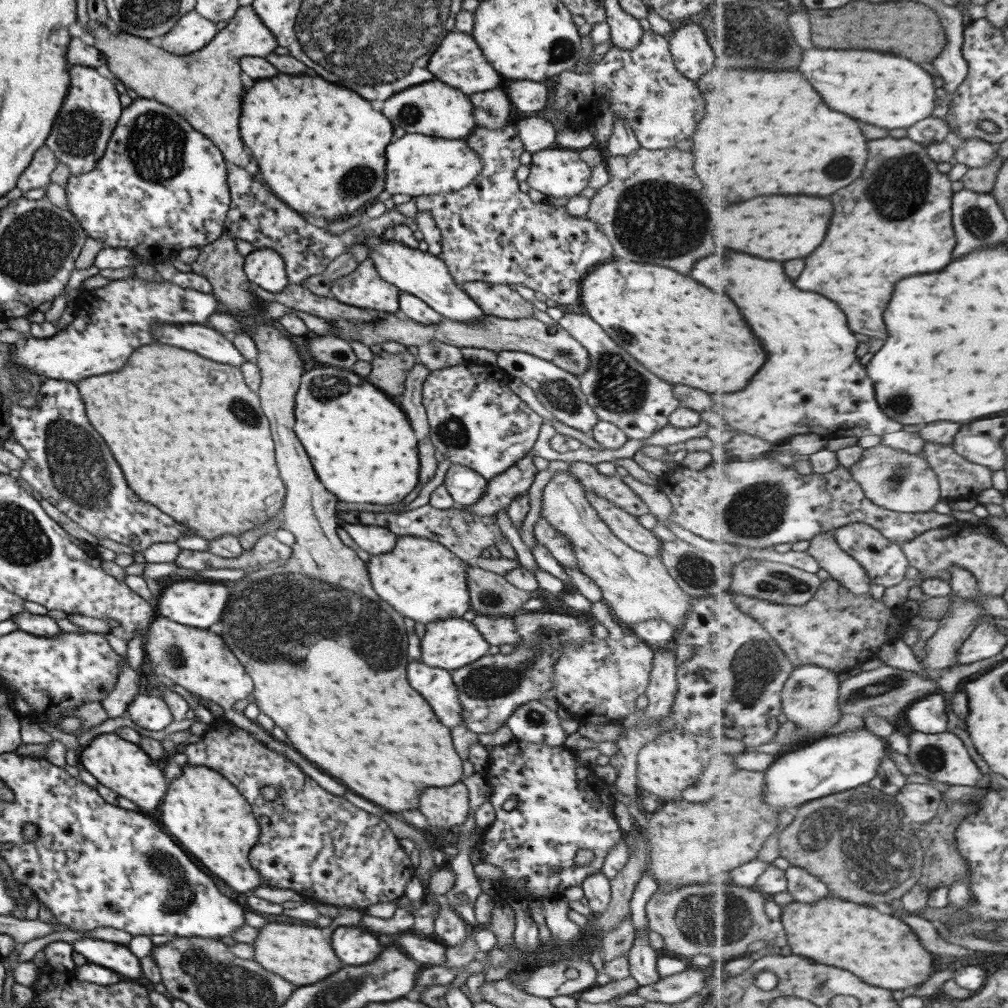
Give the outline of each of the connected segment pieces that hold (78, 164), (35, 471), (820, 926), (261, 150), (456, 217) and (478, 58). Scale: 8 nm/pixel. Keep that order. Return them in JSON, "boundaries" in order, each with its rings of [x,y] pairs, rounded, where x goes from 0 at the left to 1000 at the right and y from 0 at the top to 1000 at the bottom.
{"boundaries":[[[[70,64],[66,71],[68,87],[44,144],[55,155],[57,162],[61,161],[68,167],[69,175],[76,175],[88,171],[101,156],[122,108],[112,79],[102,69]]],[[[44,376],[35,401],[29,405],[9,401],[7,415],[10,431],[27,449],[19,463],[19,473],[35,490],[96,536],[108,535],[132,547],[143,547],[152,539],[172,538],[191,531],[188,524],[178,522],[169,512],[130,488],[108,444],[86,421],[82,399],[72,379]]],[[[818,890],[808,896],[794,896],[787,893],[786,896],[777,899],[775,918],[783,937],[789,946],[803,948],[813,952],[814,956],[828,956],[830,960],[840,960],[848,964],[852,970],[860,972],[862,976],[872,976],[874,980],[884,982],[896,982],[902,979],[912,979],[922,972],[929,958],[929,948],[918,941],[916,935],[900,917],[888,907],[876,907],[870,901],[862,901],[864,898],[844,897],[836,895],[834,891]]],[[[275,73],[271,77],[265,79],[255,79],[241,95],[241,103],[239,103],[239,115],[237,115],[237,133],[241,143],[249,149],[249,155],[253,157],[253,161],[257,163],[257,171],[259,177],[263,179],[263,183],[276,197],[279,197],[283,203],[290,209],[309,212],[314,216],[328,216],[329,218],[340,217],[358,206],[372,199],[374,192],[381,188],[380,185],[380,167],[382,167],[382,157],[380,157],[380,149],[382,145],[388,141],[388,123],[384,121],[382,115],[378,115],[374,109],[368,107],[368,103],[364,99],[360,99],[358,95],[354,95],[352,91],[344,89],[344,87],[336,87],[334,83],[328,83],[316,75],[287,75],[287,73]]],[[[504,123],[499,127],[477,127],[472,125],[466,133],[461,137],[462,144],[475,156],[478,161],[478,169],[475,170],[474,175],[463,183],[463,186],[456,188],[455,189],[439,191],[439,192],[428,192],[411,195],[412,204],[414,209],[424,209],[430,215],[431,221],[438,231],[438,250],[434,255],[441,261],[444,271],[448,274],[451,282],[458,283],[462,280],[479,279],[485,282],[513,282],[511,283],[513,287],[516,287],[521,292],[528,289],[537,290],[539,294],[549,298],[552,302],[568,302],[573,298],[575,294],[575,282],[579,274],[586,268],[584,266],[589,266],[592,262],[598,262],[600,258],[609,255],[607,252],[607,244],[603,239],[603,236],[595,229],[594,223],[589,220],[589,218],[584,218],[581,214],[566,214],[563,212],[563,209],[559,204],[550,205],[542,199],[536,201],[529,201],[523,191],[515,189],[514,181],[511,179],[511,168],[515,163],[515,153],[519,151],[519,146],[515,137],[513,137],[513,130],[510,128],[509,123]]],[[[451,30],[443,33],[436,41],[434,50],[428,54],[428,58],[424,62],[424,69],[428,71],[432,79],[453,87],[459,93],[487,89],[487,87],[491,87],[495,83],[495,73],[481,62],[481,58],[477,56],[473,44],[469,42],[469,38]]]]}

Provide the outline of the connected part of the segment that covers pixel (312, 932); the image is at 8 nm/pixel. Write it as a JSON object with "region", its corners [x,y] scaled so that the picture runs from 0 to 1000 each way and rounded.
{"region":[[[344,899],[334,900],[335,906],[329,912],[325,920],[316,923],[309,919],[295,919],[295,917],[263,917],[261,921],[255,923],[255,931],[251,933],[251,952],[267,962],[279,968],[281,972],[288,974],[293,979],[311,976],[338,960],[338,954],[332,950],[328,938],[326,938],[326,929],[330,921],[337,918],[352,918],[357,915],[359,906],[348,903]]]}

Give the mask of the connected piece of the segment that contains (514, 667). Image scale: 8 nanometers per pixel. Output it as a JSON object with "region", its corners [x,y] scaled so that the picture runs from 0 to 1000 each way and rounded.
{"region":[[[523,606],[507,614],[516,635],[507,648],[481,650],[446,668],[458,700],[458,718],[471,728],[487,728],[501,720],[507,707],[526,694],[533,695],[538,690],[551,693],[547,660],[553,656],[560,639],[578,639],[587,630],[584,618],[558,608]]]}

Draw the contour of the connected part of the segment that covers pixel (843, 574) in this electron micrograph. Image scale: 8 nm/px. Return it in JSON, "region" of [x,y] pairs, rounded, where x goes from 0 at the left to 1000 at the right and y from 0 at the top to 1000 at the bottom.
{"region":[[[817,529],[804,537],[801,547],[820,566],[824,573],[838,580],[848,591],[862,589],[865,575],[858,563],[830,539],[827,530]]]}

